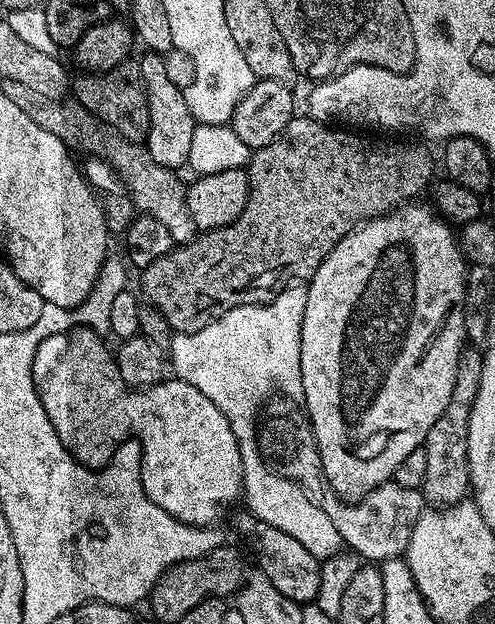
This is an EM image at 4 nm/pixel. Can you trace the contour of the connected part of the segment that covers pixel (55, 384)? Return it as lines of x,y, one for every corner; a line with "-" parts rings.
82,327
73,329
70,333
49,335
37,347
31,368
35,390
61,443
70,453
77,455
80,465
93,470
103,468
105,444
118,446
127,440
123,436
123,405
127,405
128,385
121,379
119,368
115,366
112,350
107,350
99,337
102,336
96,330

